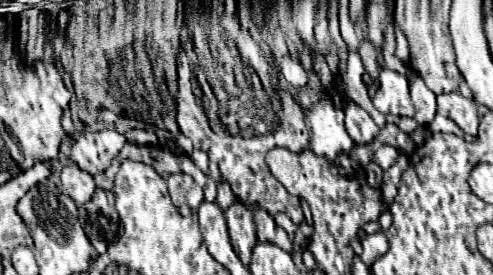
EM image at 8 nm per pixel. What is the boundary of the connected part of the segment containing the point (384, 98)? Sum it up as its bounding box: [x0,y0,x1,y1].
[373,69,415,117]

